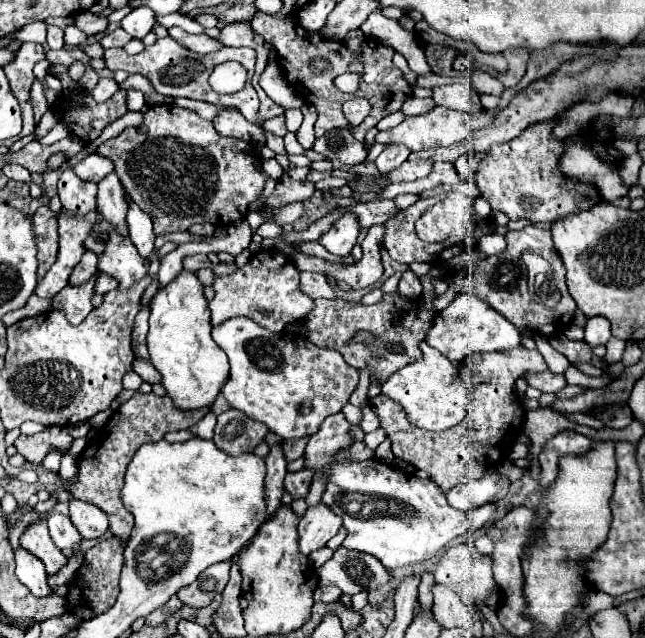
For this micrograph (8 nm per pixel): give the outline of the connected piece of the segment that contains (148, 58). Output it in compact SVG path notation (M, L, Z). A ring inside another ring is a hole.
M167 36L167 38L159 38L153 46L147 46L143 52L139 52L135 56L129 56L123 48L109 48L109 50L105 50L103 60L105 60L105 66L109 70L113 70L113 72L115 70L125 70L129 74L141 74L141 76L145 76L153 84L155 92L159 92L159 94L173 96L173 98L203 100L203 102L209 102L209 104L215 104L215 106L223 106L223 108L233 106L249 122L255 122L255 112L259 110L259 100L257 100L255 88L251 86L251 76L253 76L253 68L255 68L255 50L253 48L221 48L219 52L201 56L201 54L185 50L171 36ZM229 60L239 62L247 70L245 88L239 90L239 92L235 92L235 94L217 94L209 86L209 76L211 76L211 72L213 72L213 68L217 64L229 62Z

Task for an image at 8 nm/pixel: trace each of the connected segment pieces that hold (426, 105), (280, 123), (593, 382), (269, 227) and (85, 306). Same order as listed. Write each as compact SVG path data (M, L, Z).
M411 96L411 98L407 98L407 102L403 102L401 110L403 110L405 116L417 116L417 114L429 112L435 106L437 104L433 102L433 98L415 98L415 96Z
M281 115L277 118L267 120L264 123L264 129L268 132L274 133L277 136L283 137L288 132L284 119L284 115Z
M575 366L567 368L565 378L567 378L567 384L577 384L577 386L583 386L583 388L603 388L603 386L607 386L605 376L603 378L589 378L583 372L579 372Z
M265 222L255 230L255 234L259 234L261 238L275 238L281 236L281 226L277 226L275 222Z
M95 278L79 284L79 286L65 286L55 298L53 298L53 308L59 308L65 312L67 320L77 324L83 322L83 318L87 318L89 310L93 308L91 304L91 296L93 296L93 286L95 286Z

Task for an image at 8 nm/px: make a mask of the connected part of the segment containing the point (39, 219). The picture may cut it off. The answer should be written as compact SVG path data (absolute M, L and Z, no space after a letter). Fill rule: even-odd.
M41 206L33 214L33 226L35 226L35 234L37 234L37 248L39 248L37 278L41 280L57 258L57 240L59 240L57 214L51 212L47 206Z

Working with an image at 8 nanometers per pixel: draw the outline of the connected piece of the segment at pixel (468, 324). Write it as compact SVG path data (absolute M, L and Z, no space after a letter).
M459 294L453 302L433 318L433 326L427 332L425 342L437 348L451 362L463 362L473 352L493 352L493 350L509 350L521 344L519 330L497 310L493 310L487 302L479 300L473 294Z

